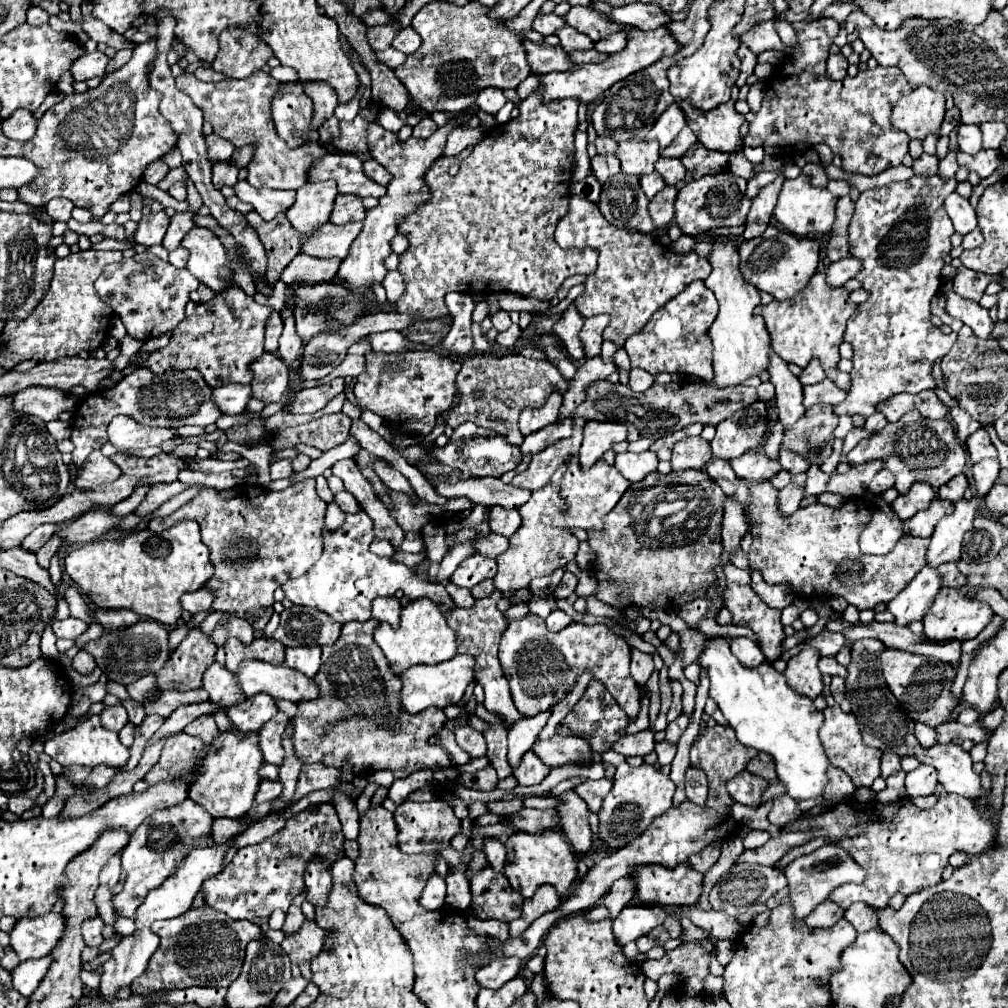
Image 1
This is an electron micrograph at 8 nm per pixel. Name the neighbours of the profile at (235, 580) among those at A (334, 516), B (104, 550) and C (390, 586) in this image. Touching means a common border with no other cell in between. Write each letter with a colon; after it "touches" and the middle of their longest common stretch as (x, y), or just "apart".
A: touches (324, 516)
B: touches (201, 540)
C: touches (313, 565)

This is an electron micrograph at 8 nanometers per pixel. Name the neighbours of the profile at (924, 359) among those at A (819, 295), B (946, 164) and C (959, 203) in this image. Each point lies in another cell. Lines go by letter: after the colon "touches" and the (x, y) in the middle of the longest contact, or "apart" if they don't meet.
A: touches (846, 323)
B: touches (944, 178)
C: touches (946, 212)

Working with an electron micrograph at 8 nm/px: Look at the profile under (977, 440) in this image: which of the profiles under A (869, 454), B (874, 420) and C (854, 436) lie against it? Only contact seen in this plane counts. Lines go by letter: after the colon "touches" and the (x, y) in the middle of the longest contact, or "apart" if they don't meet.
A: touches (966, 453)
B: apart
C: apart

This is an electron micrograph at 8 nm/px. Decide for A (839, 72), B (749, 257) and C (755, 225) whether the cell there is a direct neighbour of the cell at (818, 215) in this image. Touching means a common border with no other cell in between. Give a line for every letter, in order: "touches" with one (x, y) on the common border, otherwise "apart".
A: apart
B: touches (798, 235)
C: touches (777, 196)

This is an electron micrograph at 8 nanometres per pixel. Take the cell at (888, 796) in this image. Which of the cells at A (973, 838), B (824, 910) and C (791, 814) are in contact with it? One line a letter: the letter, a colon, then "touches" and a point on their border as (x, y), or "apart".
A: touches (889, 802)
B: apart
C: apart

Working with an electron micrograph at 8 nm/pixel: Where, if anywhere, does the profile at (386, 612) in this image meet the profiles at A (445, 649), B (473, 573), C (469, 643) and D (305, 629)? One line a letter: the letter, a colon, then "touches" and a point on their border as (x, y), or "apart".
A: touches (390, 624)
B: apart
C: apart
D: apart

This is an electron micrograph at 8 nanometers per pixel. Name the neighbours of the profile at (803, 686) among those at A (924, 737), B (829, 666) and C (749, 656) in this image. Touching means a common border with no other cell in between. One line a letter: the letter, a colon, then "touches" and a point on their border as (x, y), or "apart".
A: apart
B: touches (817, 666)
C: apart

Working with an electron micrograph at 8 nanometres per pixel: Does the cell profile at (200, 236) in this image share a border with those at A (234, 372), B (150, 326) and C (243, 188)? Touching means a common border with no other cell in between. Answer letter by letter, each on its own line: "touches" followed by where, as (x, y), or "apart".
A: touches (224, 288)
B: touches (193, 275)
C: apart

